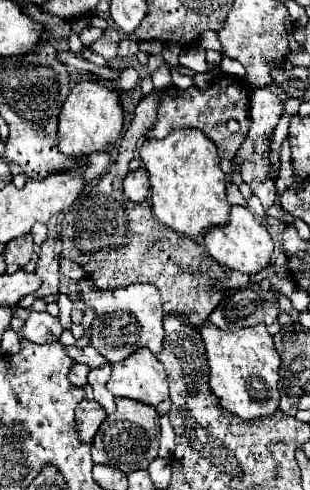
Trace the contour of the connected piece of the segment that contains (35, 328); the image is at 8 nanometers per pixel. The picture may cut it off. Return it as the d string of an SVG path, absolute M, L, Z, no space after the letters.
M31 311L27 321L25 321L25 327L19 331L19 335L27 341L33 341L33 343L51 343L51 341L59 341L63 333L63 327L59 323L57 317L49 315L47 311L43 313L37 313L37 311Z

